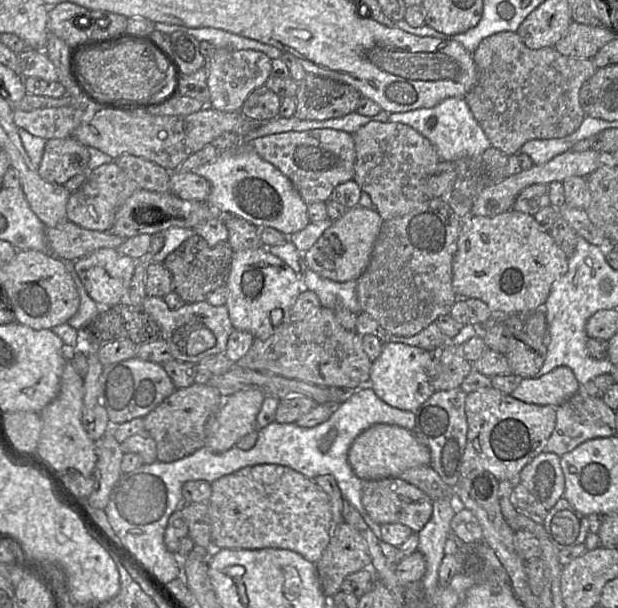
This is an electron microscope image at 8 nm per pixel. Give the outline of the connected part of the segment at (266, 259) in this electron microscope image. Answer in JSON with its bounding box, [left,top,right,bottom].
[225,247,302,339]

